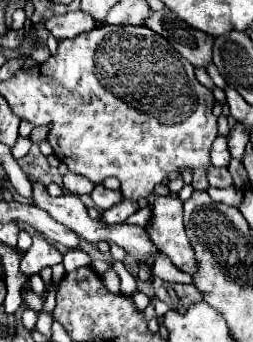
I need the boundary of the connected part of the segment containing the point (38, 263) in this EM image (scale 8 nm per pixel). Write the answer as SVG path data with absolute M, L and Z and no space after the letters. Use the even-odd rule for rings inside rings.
M35 235L33 245L29 247L29 251L25 253L25 257L21 261L21 273L25 277L31 277L31 275L39 273L43 267L57 265L57 263L61 263L61 253L53 245L49 245L43 237Z

